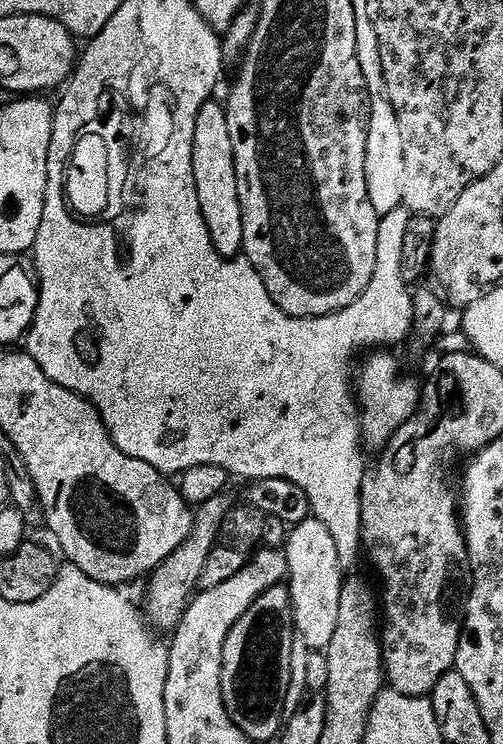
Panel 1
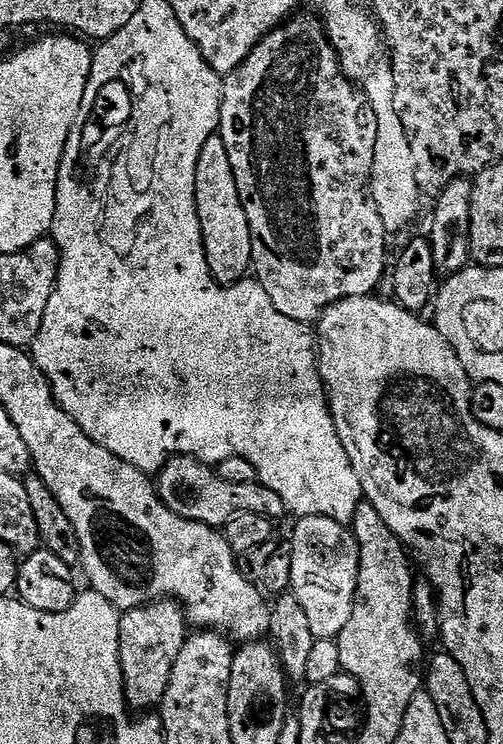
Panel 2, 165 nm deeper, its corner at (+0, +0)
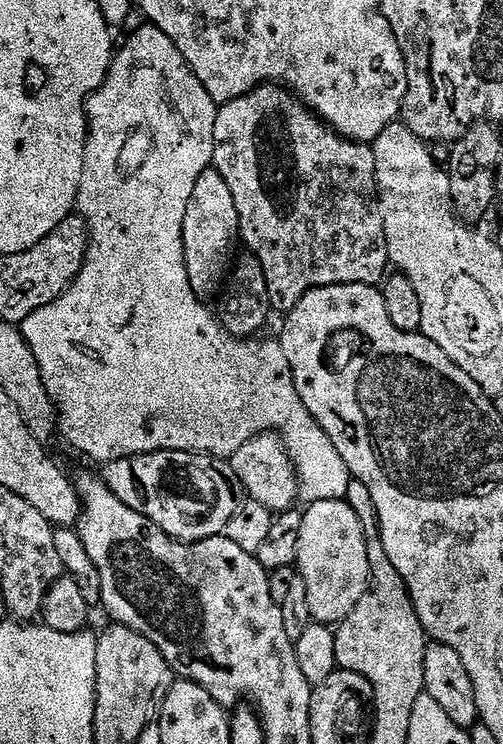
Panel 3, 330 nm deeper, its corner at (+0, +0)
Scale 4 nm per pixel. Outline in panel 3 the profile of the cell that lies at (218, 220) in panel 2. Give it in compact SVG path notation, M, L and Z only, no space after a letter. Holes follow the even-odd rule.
M214 167L207 168L199 176L198 183L194 186L194 194L190 194L182 238L186 270L194 294L205 302L211 301L211 296L219 297L231 273L232 265L236 263L242 241L238 206L234 206L234 194L230 194L226 178L222 178L222 174L218 174Z

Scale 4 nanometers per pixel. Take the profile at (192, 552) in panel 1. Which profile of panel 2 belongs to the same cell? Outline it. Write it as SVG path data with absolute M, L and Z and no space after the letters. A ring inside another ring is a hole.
M165 598L154 604L131 608L120 618L120 665L124 679L124 698L129 709L152 710L166 694L174 662L186 639L186 617L179 605Z

